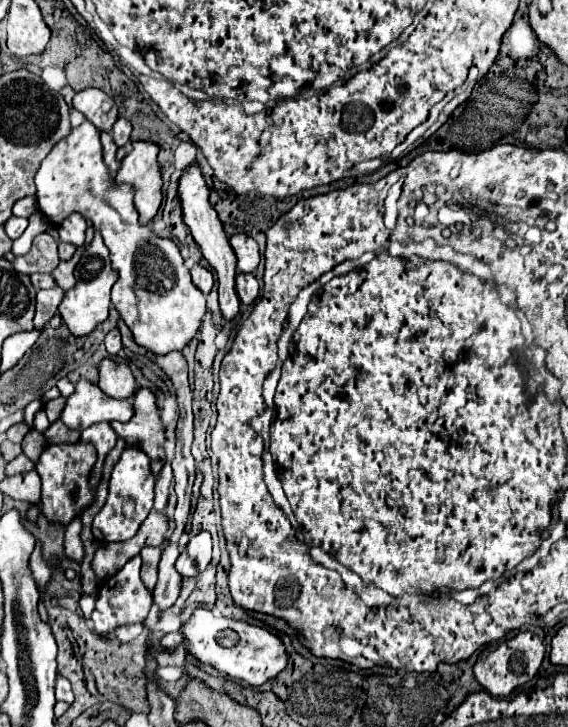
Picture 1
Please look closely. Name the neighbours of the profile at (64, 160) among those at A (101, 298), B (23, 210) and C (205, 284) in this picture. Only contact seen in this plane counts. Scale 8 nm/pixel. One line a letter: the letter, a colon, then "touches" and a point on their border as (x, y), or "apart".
A: touches (110, 265)
B: touches (36, 202)
C: touches (194, 284)

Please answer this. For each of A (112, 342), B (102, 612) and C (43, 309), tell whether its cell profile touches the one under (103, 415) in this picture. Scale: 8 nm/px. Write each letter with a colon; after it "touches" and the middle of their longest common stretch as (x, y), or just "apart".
A: apart
B: apart
C: apart

